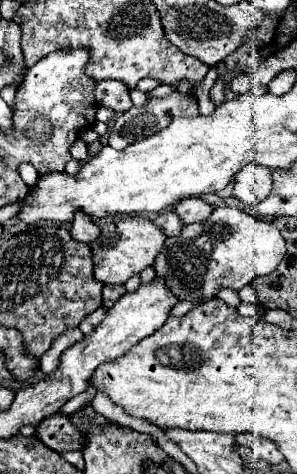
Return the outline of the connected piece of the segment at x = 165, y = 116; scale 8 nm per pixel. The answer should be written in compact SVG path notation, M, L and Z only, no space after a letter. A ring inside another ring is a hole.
M186 94L152 98L150 104L132 108L114 118L108 144L116 150L124 150L128 144L164 130L174 118L196 118L198 114L196 100Z

